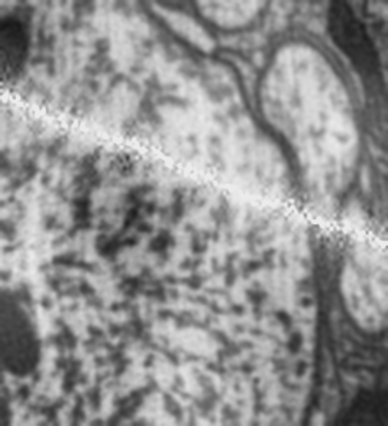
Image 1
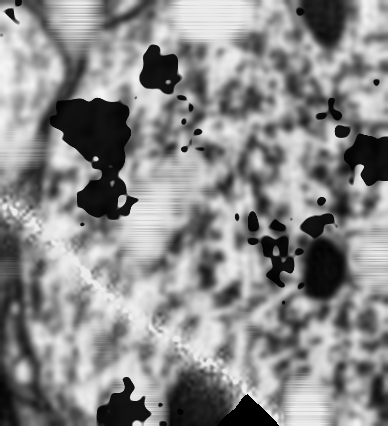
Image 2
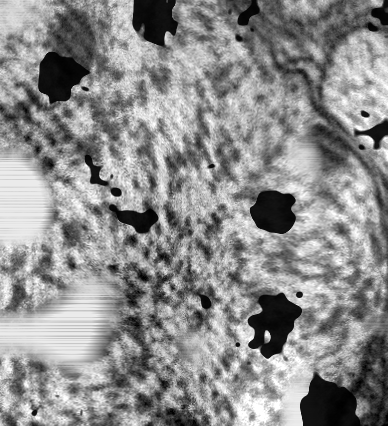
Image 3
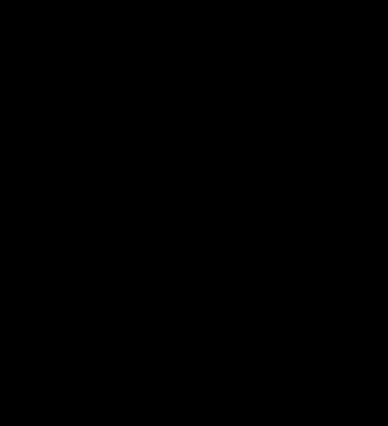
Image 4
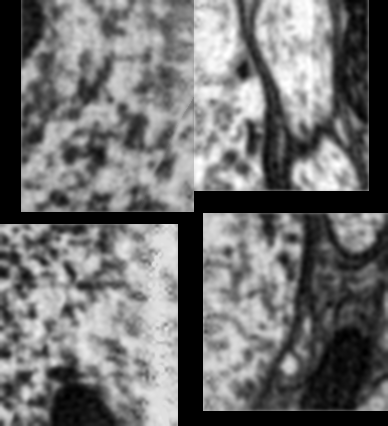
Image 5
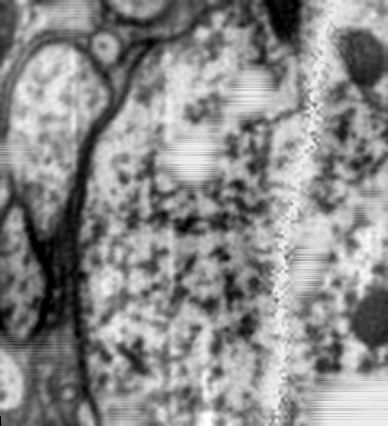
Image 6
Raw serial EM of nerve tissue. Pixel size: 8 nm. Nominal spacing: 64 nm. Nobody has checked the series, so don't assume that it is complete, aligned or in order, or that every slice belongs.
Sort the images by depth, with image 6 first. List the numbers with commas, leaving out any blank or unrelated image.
6, 1, 2, 5, 3

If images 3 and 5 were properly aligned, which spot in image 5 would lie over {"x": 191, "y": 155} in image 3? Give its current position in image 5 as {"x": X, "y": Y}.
{"x": 127, "y": 129}

